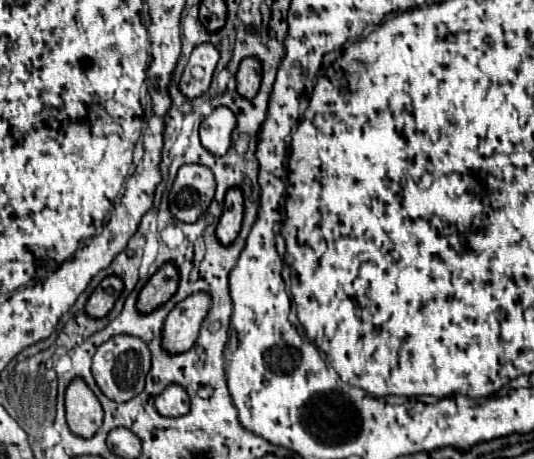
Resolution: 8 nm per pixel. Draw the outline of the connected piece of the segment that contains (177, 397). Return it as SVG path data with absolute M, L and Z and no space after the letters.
M171 383L155 397L155 407L163 417L181 417L189 411L189 395L181 385Z

